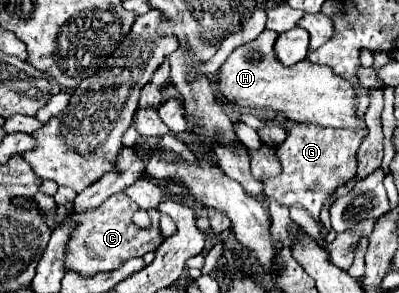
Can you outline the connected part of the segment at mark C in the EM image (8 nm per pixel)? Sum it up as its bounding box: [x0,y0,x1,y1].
[65,193,161,277]

